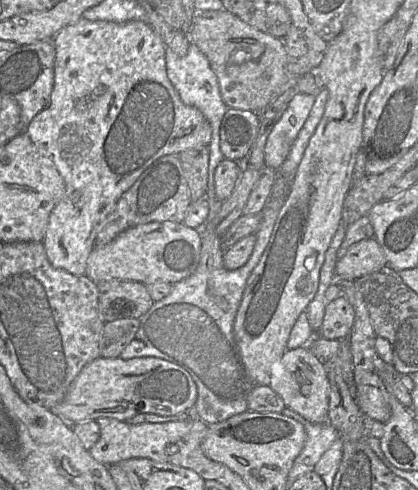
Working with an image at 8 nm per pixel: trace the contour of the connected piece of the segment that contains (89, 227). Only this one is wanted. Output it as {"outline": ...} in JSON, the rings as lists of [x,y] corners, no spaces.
{"outline":[[[80,18],[77,22],[59,30],[53,38],[55,48],[54,79],[48,105],[36,114],[25,128],[26,134],[39,152],[49,158],[57,168],[65,183],[63,197],[50,214],[43,246],[50,264],[56,269],[65,270],[73,275],[85,275],[87,259],[95,246],[97,235],[108,216],[114,210],[120,197],[137,181],[141,174],[160,157],[180,154],[200,146],[208,146],[211,140],[211,126],[197,108],[184,104],[170,82],[166,72],[166,46],[160,36],[146,21],[90,21]]]}

